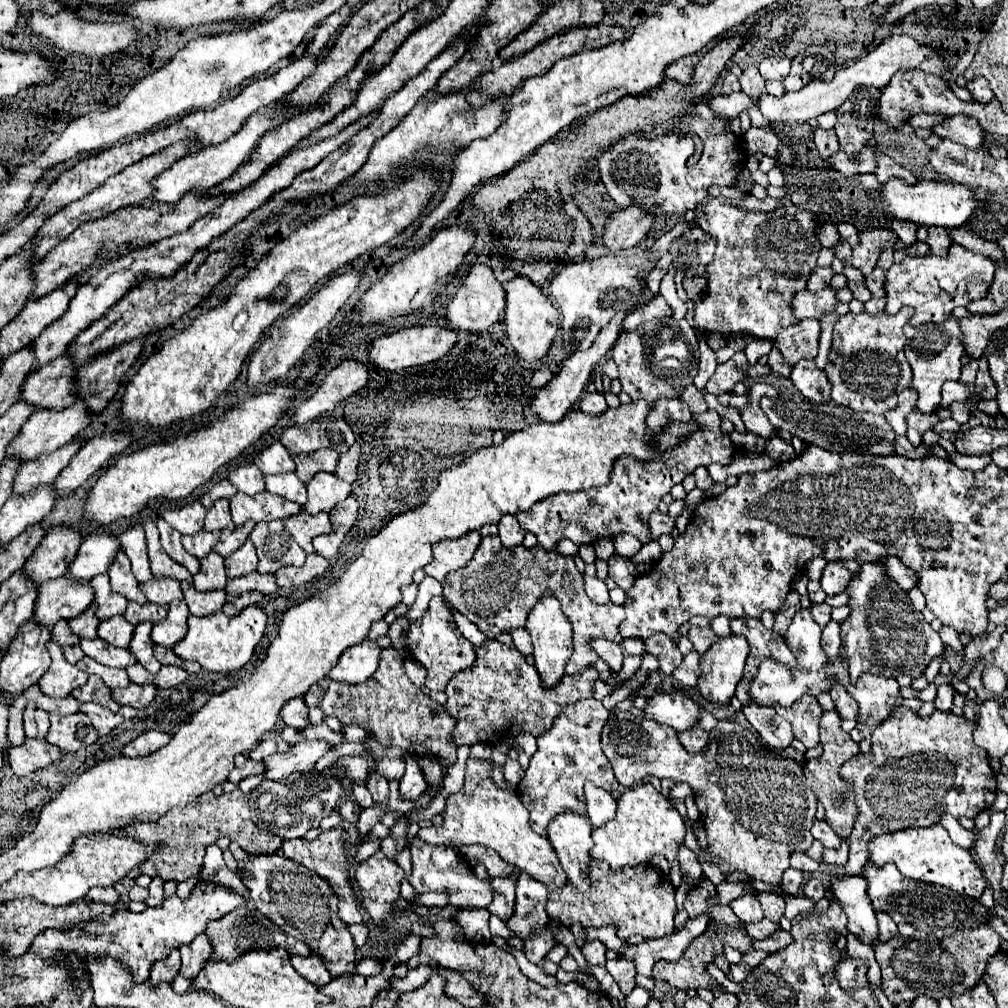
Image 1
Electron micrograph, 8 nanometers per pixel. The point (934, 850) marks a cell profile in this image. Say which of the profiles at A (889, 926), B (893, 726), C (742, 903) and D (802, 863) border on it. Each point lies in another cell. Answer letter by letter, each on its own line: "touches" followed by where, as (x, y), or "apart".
A: apart
B: touches (895, 831)
C: apart
D: apart

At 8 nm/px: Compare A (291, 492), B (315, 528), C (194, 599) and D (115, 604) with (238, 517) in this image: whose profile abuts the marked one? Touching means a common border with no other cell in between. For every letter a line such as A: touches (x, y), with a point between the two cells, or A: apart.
A: touches (285, 497)
B: touches (292, 515)
C: apart
D: apart

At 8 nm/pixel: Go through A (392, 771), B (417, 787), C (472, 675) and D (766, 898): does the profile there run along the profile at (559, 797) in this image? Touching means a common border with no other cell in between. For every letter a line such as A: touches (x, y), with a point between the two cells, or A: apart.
A: apart
B: apart
C: touches (562, 711)
D: apart

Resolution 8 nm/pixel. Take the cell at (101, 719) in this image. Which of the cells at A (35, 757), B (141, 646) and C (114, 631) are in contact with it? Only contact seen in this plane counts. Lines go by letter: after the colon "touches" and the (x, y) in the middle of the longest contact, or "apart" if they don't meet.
A: apart
B: apart
C: apart

